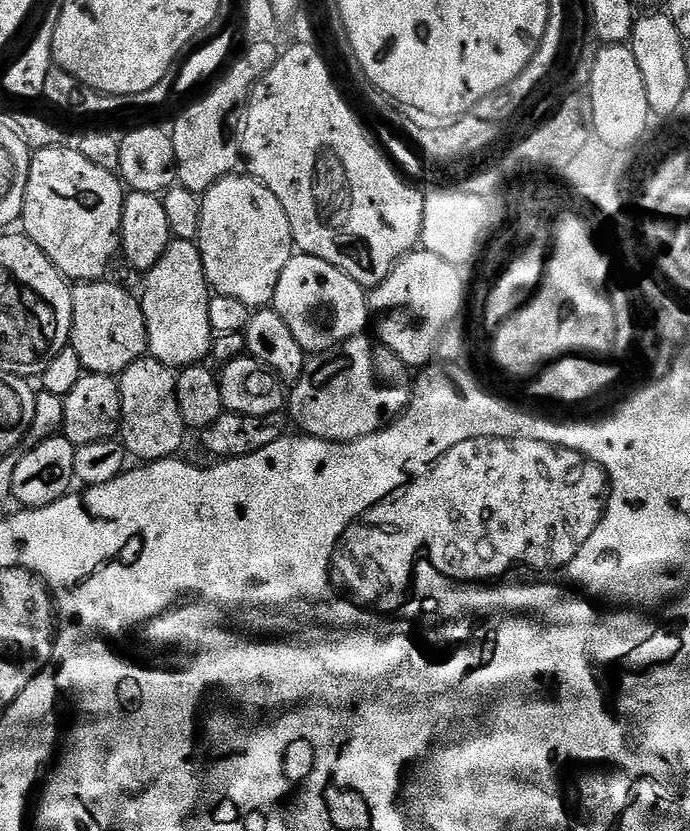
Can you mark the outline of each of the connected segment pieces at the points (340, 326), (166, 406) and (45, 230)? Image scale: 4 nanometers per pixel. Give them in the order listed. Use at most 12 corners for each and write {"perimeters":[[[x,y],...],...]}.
{"perimeters":[[[293,255],[271,307],[306,354],[370,324],[365,288]],[[173,369],[120,373],[118,436],[137,461],[179,453],[186,429]],[[75,146],[32,152],[23,235],[72,282],[118,252],[125,185]]]}

